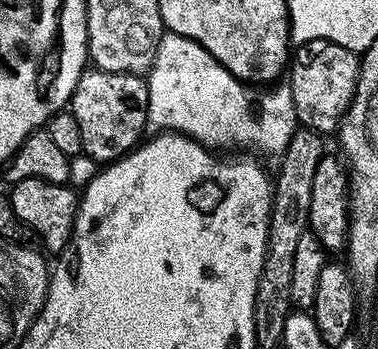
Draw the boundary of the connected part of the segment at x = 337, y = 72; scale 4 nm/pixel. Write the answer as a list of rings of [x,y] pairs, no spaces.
[[[311,39],[305,45],[296,46],[287,69],[287,84],[298,122],[322,135],[336,134],[353,101],[360,70],[361,57],[341,41]]]

